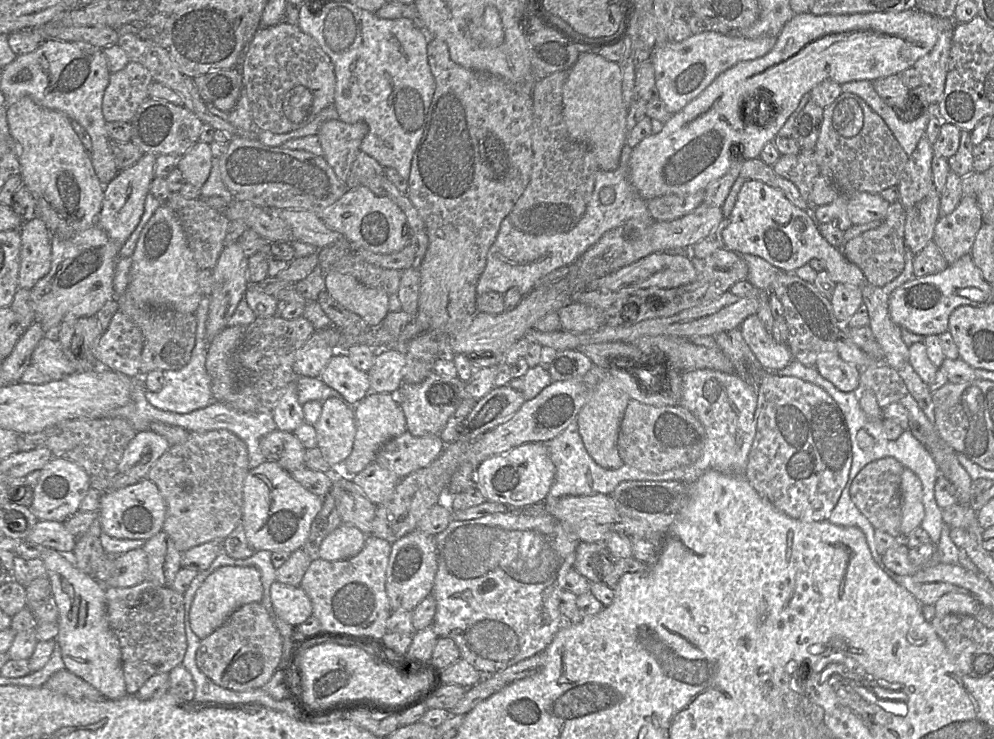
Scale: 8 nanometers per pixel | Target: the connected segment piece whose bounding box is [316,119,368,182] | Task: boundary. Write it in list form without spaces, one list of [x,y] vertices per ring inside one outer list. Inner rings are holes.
[[[332,119],[321,124],[316,135],[323,150],[323,157],[341,181],[346,181],[367,132],[368,125],[364,121],[346,123]]]

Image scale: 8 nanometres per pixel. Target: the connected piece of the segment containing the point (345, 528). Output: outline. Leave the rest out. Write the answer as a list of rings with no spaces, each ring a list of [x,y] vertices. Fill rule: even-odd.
[[[342,523],[323,539],[318,557],[327,561],[349,559],[363,549],[366,537],[357,527]]]

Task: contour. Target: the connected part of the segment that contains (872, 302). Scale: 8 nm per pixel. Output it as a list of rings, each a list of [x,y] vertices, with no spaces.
[[[905,263],[902,273],[885,286],[878,287],[867,283],[861,288],[862,299],[869,314],[869,326],[883,350],[883,362],[898,371],[909,360],[909,347],[902,339],[902,328],[896,325],[889,314],[889,298],[898,287],[915,278],[913,274],[913,263]]]

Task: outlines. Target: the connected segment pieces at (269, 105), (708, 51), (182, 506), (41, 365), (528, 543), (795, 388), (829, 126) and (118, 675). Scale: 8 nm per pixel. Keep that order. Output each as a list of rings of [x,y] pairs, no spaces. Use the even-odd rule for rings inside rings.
[[[286,21],[256,31],[241,58],[241,73],[256,128],[287,133],[308,125],[324,108],[334,104],[336,77],[329,56],[310,35]]]
[[[705,31],[699,34],[692,34],[681,42],[668,41],[664,45],[655,45],[651,49],[650,60],[655,69],[655,81],[659,99],[664,102],[670,113],[675,114],[700,95],[718,75],[739,62],[754,60],[764,56],[775,46],[776,41],[777,37],[750,39],[746,37],[727,36],[715,31]]]
[[[212,430],[204,433],[189,432],[188,439],[185,443],[170,447],[156,461],[156,463],[150,469],[147,478],[157,486],[165,501],[166,514],[162,531],[170,536],[177,550],[183,552],[205,542],[223,541],[233,531],[239,522],[241,522],[243,507],[243,485],[249,470],[250,468],[246,444],[238,436],[227,430]]]
[[[44,337],[38,343],[31,356],[31,365],[52,380],[64,379],[78,373],[65,357],[58,341]]]
[[[543,503],[522,508],[525,510],[509,510],[505,513],[489,514],[472,520],[452,520],[447,528],[434,536],[437,551],[438,568],[434,579],[431,595],[435,598],[437,608],[431,626],[438,637],[450,638],[457,645],[461,659],[466,660],[482,674],[493,674],[501,671],[521,660],[530,658],[551,643],[563,624],[563,617],[559,611],[558,602],[563,590],[566,574],[574,568],[578,539],[562,523],[548,513],[542,512]]]
[[[765,372],[757,392],[756,433],[748,456],[746,478],[776,509],[805,522],[828,519],[848,481],[852,465],[850,431],[843,412],[821,387],[792,376]]]
[[[851,92],[842,93],[824,109],[814,152],[820,175],[845,195],[880,193],[897,186],[909,157],[881,116]]]
[[[46,548],[40,559],[47,570],[47,577],[51,583],[51,595],[58,607],[58,634],[55,638],[59,645],[65,669],[88,682],[106,699],[120,699],[127,695],[122,666],[122,656],[119,641],[109,626],[106,617],[105,586],[90,575],[78,569],[69,556]]]

